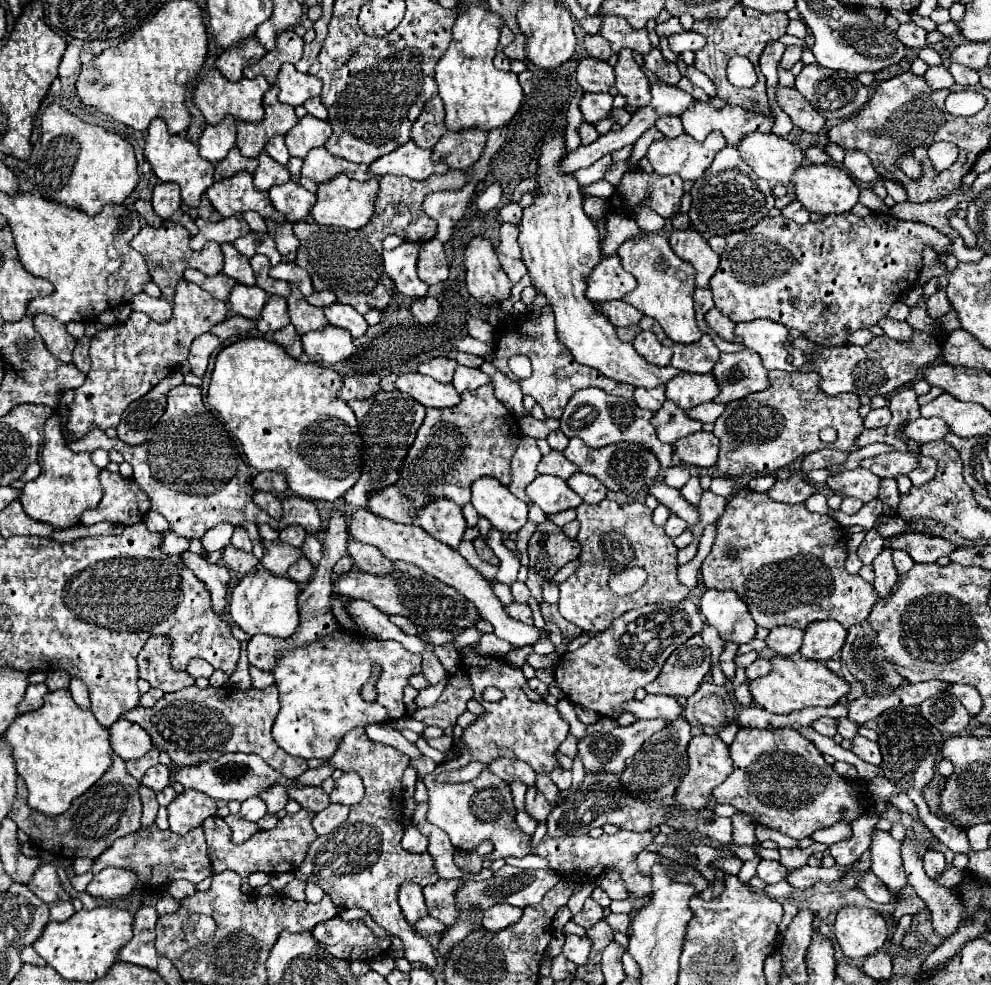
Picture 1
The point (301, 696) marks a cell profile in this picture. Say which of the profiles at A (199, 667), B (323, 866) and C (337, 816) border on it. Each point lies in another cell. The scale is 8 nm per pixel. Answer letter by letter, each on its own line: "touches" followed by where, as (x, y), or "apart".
A: apart
B: touches (343, 738)
C: apart

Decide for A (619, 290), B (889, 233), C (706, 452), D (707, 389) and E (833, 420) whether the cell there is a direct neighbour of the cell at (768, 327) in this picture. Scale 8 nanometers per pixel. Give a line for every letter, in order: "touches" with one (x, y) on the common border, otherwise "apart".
A: apart
B: touches (767, 319)
C: apart
D: apart
E: touches (783, 369)

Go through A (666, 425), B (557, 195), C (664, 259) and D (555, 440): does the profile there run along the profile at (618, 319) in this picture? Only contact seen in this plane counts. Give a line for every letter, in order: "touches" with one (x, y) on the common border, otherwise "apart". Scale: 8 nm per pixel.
A: apart
B: touches (607, 319)
C: touches (633, 306)
D: apart

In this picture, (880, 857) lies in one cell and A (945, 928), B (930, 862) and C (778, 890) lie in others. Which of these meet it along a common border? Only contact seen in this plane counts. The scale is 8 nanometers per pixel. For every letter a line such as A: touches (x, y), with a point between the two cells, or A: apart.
A: touches (903, 864)
B: apart
C: apart

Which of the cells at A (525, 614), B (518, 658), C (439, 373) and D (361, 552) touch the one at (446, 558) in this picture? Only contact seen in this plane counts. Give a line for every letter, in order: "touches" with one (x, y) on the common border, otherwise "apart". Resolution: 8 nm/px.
A: touches (515, 618)
B: touches (523, 646)
C: apart
D: touches (373, 545)

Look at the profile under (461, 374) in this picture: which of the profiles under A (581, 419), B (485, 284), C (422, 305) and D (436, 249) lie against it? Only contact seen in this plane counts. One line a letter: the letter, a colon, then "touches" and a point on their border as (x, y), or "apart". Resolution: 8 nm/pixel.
A: apart
B: apart
C: apart
D: apart

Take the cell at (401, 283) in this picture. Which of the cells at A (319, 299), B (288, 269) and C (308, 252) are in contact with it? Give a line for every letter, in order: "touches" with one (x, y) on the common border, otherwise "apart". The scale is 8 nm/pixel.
A: apart
B: apart
C: touches (412, 241)

